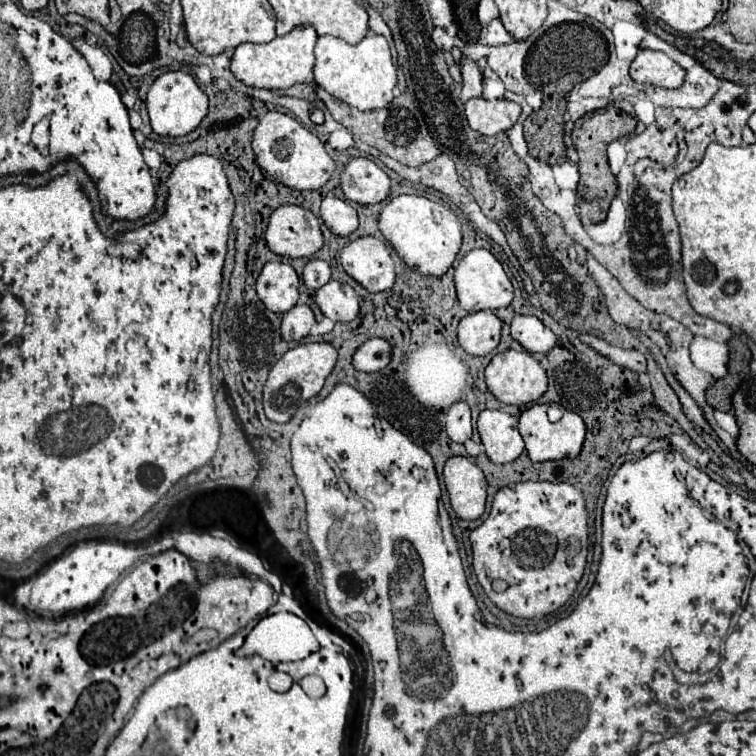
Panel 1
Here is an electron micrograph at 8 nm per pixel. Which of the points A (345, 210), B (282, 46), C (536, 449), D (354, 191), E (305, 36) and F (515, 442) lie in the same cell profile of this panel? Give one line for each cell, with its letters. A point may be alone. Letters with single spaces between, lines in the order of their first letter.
A
B E
C
D
F

